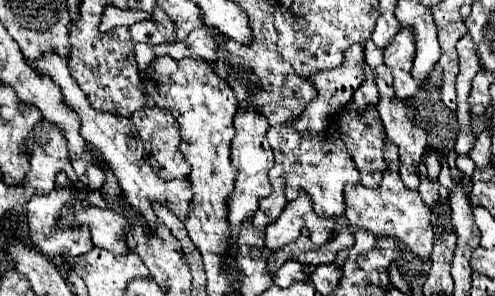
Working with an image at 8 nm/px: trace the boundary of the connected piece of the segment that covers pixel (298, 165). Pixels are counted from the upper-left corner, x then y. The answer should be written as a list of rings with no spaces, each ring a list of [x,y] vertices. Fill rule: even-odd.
[[[280,124],[268,130],[268,142],[276,156],[276,164],[270,170],[270,178],[286,180],[286,198],[294,200],[300,190],[306,190],[312,198],[314,212],[320,218],[340,218],[344,184],[360,180],[360,172],[356,170],[340,134],[336,130],[298,132],[288,124]]]

